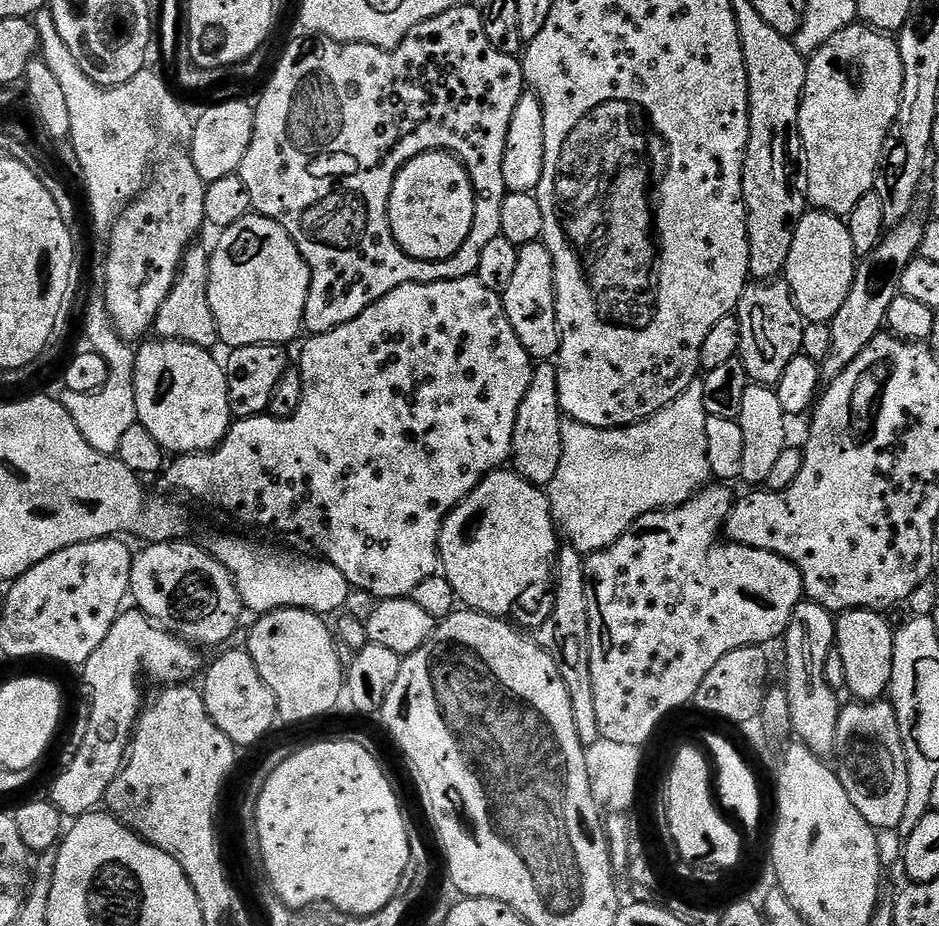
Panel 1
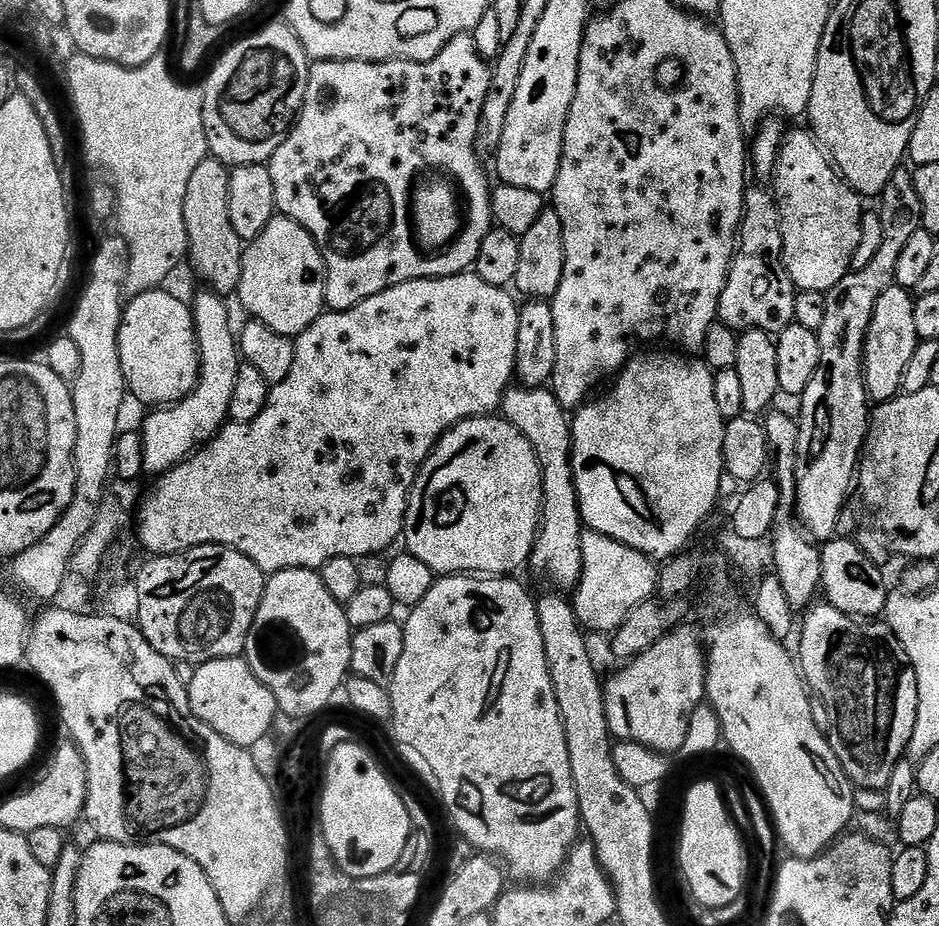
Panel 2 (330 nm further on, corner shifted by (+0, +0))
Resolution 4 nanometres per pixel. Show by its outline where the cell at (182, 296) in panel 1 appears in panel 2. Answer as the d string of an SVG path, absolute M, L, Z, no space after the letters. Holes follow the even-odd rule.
M209 158L198 162L194 175L186 185L186 234L188 235L187 259L192 268L205 280L207 287L217 296L231 297L240 286L245 241L238 238L230 223L230 168L221 160Z

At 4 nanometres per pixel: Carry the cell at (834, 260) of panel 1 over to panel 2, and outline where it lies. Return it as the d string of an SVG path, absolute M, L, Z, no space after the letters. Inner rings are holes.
M808 130L789 131L785 135L784 144L780 147L776 159L775 180L774 195L776 205L780 208L784 264L788 268L792 283L802 292L814 290L827 294L852 271L854 250L858 250L858 242L862 242L862 222L866 211L865 205L860 205L862 197L849 184L845 184L844 177L836 171L835 164L821 148L820 141Z

